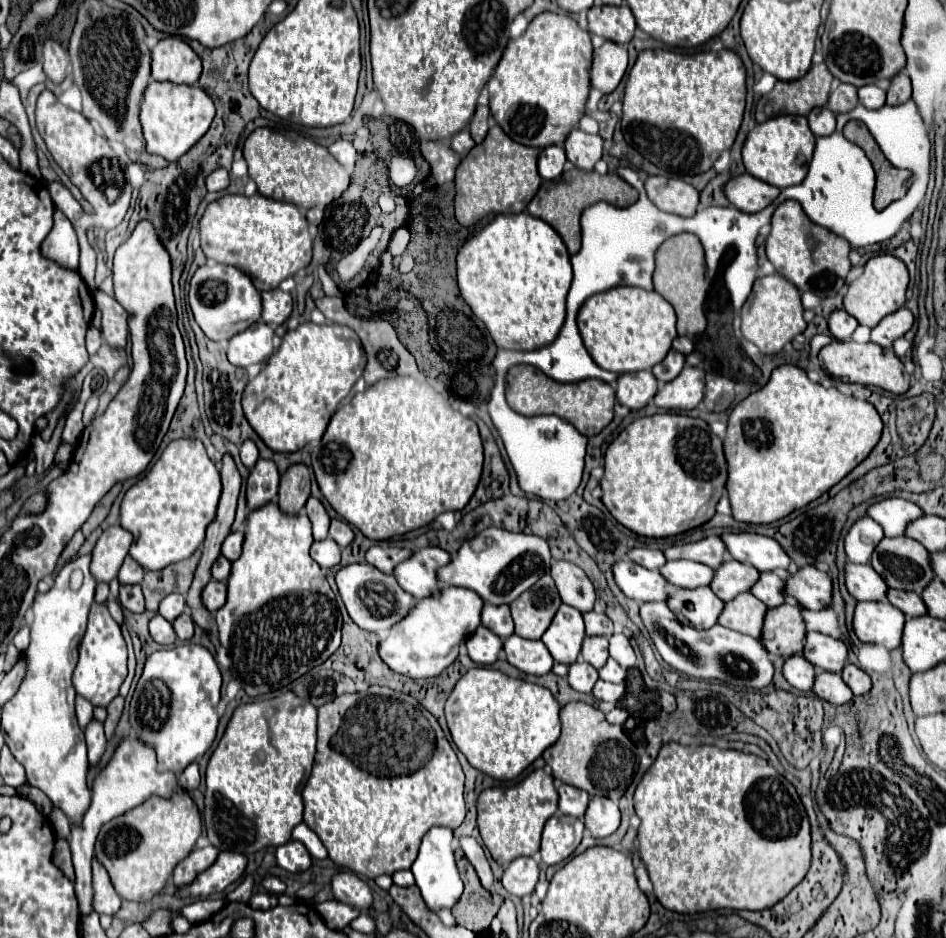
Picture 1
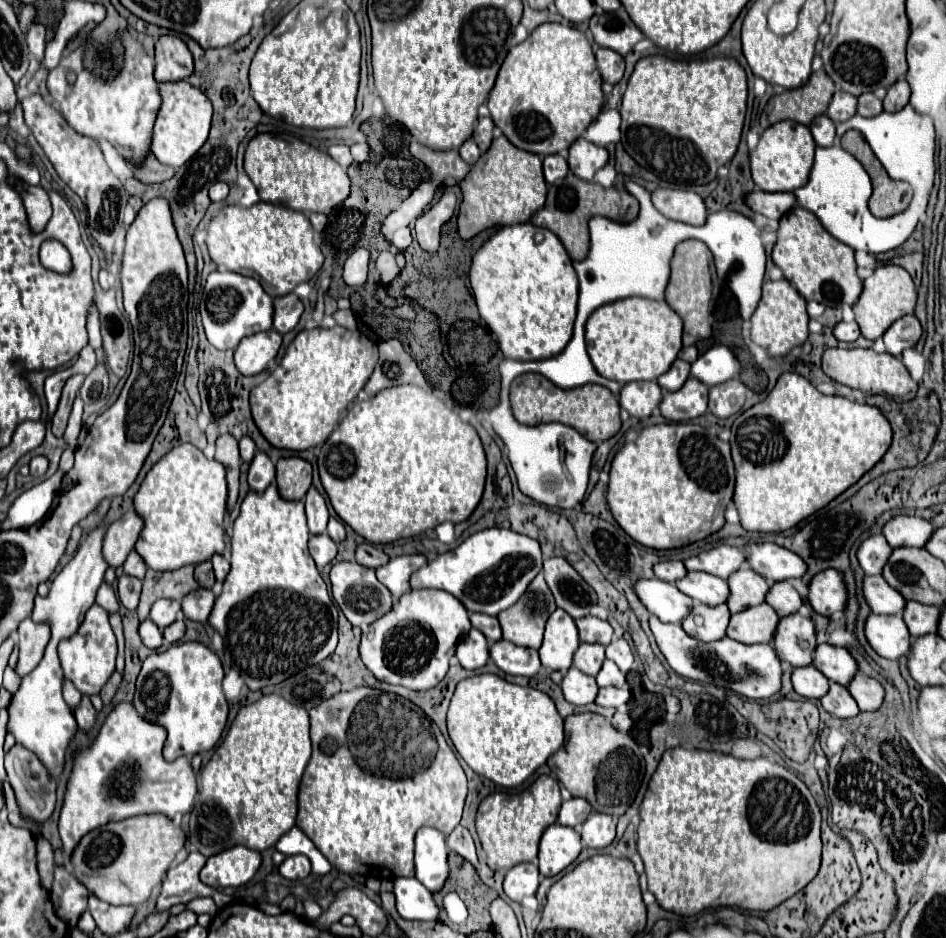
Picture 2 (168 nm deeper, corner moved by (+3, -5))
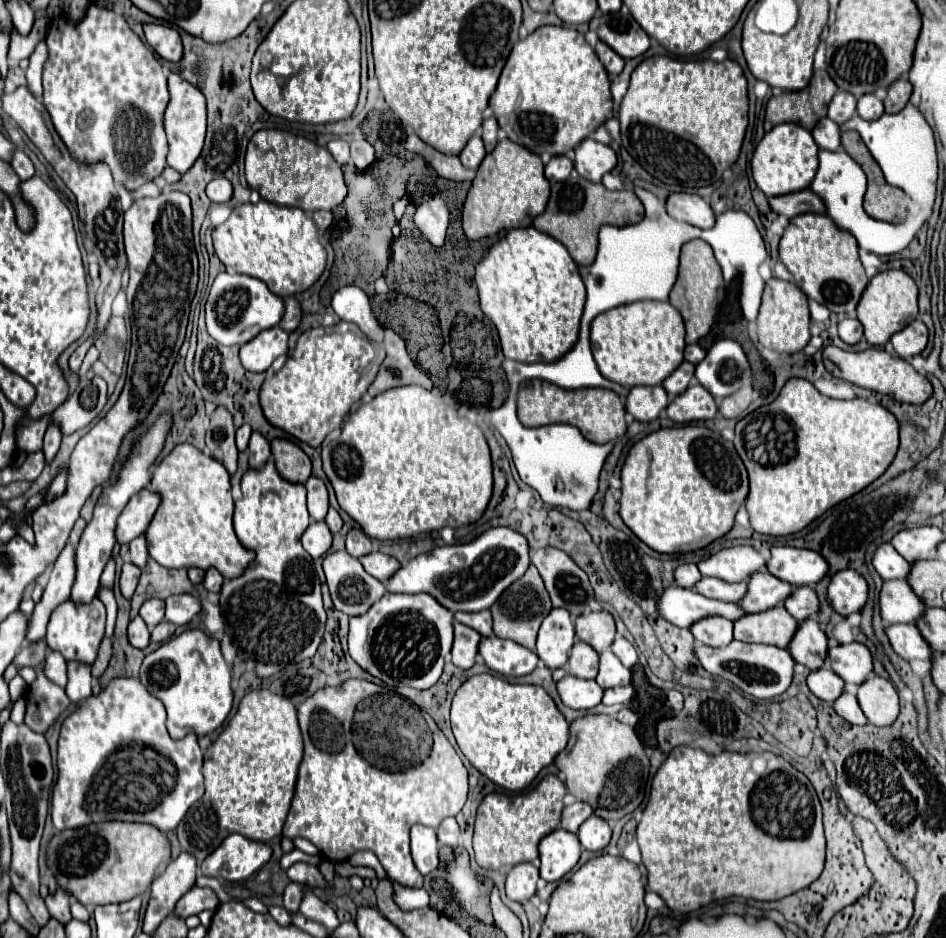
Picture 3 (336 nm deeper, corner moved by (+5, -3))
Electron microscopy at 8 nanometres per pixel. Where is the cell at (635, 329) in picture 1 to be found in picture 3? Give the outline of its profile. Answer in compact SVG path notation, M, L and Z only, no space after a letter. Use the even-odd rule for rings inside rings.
M644 300L602 312L592 322L592 352L594 360L608 380L632 386L662 384L676 366L684 360L684 320L670 302Z

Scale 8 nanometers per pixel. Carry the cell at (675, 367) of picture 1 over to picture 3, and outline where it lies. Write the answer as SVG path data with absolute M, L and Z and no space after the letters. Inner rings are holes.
M682 362L680 368L678 368L672 376L668 376L668 378L664 380L662 386L664 386L666 392L670 394L670 398L674 398L674 396L682 394L682 392L690 386L692 378L694 378L694 364L690 364L690 362Z

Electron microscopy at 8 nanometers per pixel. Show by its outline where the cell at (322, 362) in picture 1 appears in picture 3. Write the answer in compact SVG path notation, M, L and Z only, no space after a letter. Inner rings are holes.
M338 322L328 328L324 326L310 328L300 334L296 350L288 356L282 370L262 384L260 404L264 416L268 418L268 422L282 428L284 432L298 438L300 442L318 448L322 440L342 424L342 418L350 412L350 406L364 396L368 386L374 382L384 356L386 356L384 348L376 350L376 346L366 338L366 334L352 322Z

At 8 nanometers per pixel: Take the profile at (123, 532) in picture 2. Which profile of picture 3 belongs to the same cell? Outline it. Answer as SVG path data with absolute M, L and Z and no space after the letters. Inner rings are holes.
M144 488L138 494L134 494L118 518L116 540L120 544L128 544L138 534L144 534L158 506L160 506L160 496L150 488Z

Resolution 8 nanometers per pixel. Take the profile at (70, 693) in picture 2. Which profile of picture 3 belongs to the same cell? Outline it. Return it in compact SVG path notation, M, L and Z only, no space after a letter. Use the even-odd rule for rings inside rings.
M54 650L44 660L44 674L48 680L56 682L58 686L66 686L66 660L62 654L56 654Z

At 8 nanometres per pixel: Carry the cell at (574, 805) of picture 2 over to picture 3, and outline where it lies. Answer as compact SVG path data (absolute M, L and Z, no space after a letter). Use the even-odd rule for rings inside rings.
M574 802L564 808L562 812L562 828L576 834L582 822L592 814L592 808L586 802Z

